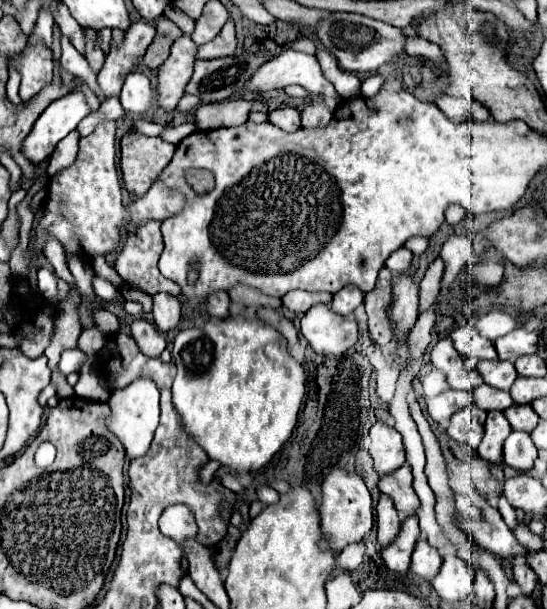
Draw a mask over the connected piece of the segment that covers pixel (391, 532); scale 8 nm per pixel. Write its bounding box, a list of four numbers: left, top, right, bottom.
[375,495,401,547]

